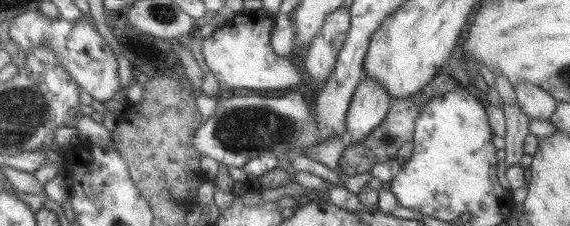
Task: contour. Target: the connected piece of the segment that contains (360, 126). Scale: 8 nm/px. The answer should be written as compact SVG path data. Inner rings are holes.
M363 77L348 103L343 120L343 138L346 144L358 142L384 120L391 107L387 90L375 80Z

